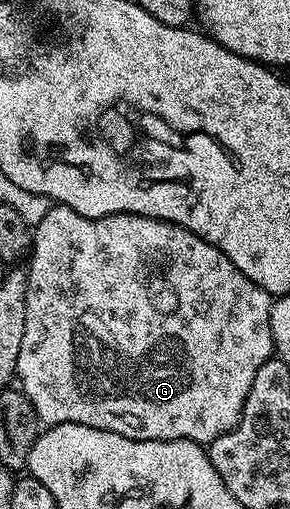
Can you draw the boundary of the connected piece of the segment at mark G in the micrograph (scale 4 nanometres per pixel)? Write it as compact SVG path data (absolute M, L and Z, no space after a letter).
M53 204L46 211L46 219L34 226L28 263L26 332L22 334L22 351L18 351L16 377L19 388L28 397L45 426L78 423L102 431L114 431L135 441L196 441L207 447L240 422L246 395L250 395L258 367L262 367L262 363L274 355L270 331L270 311L274 298L271 293L246 279L246 275L242 275L242 271L238 271L238 267L234 267L234 263L230 263L230 259L226 259L218 247L169 221L133 213L87 217L78 215L78 211L65 205Z

